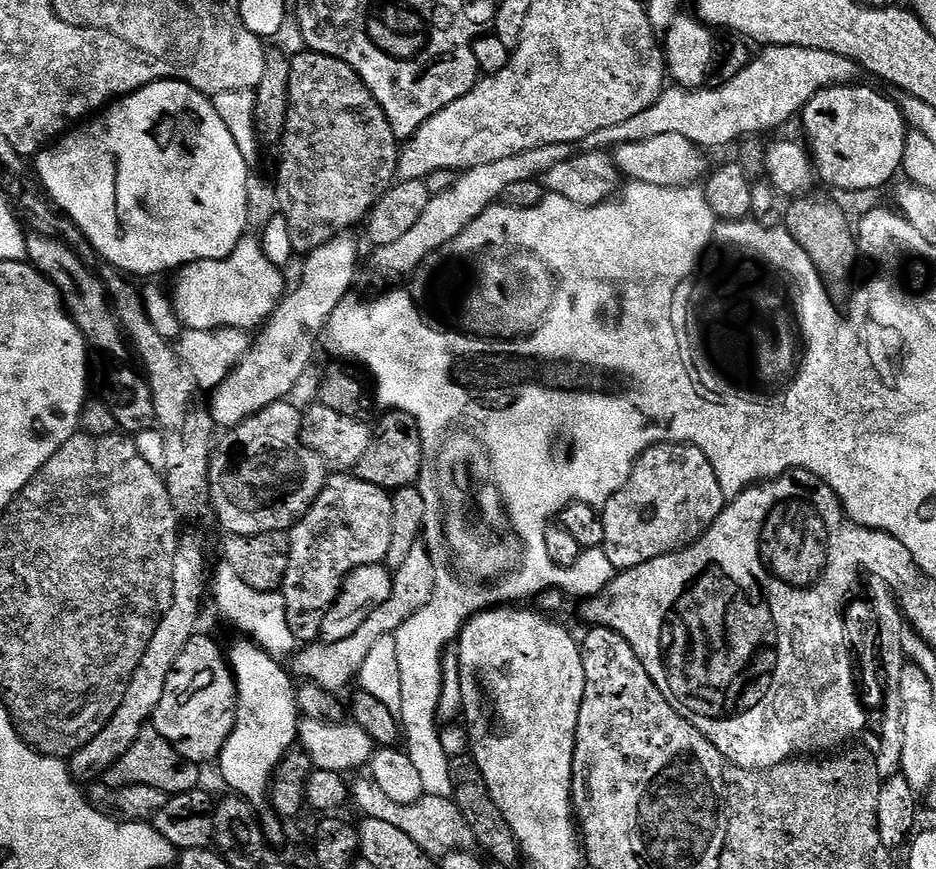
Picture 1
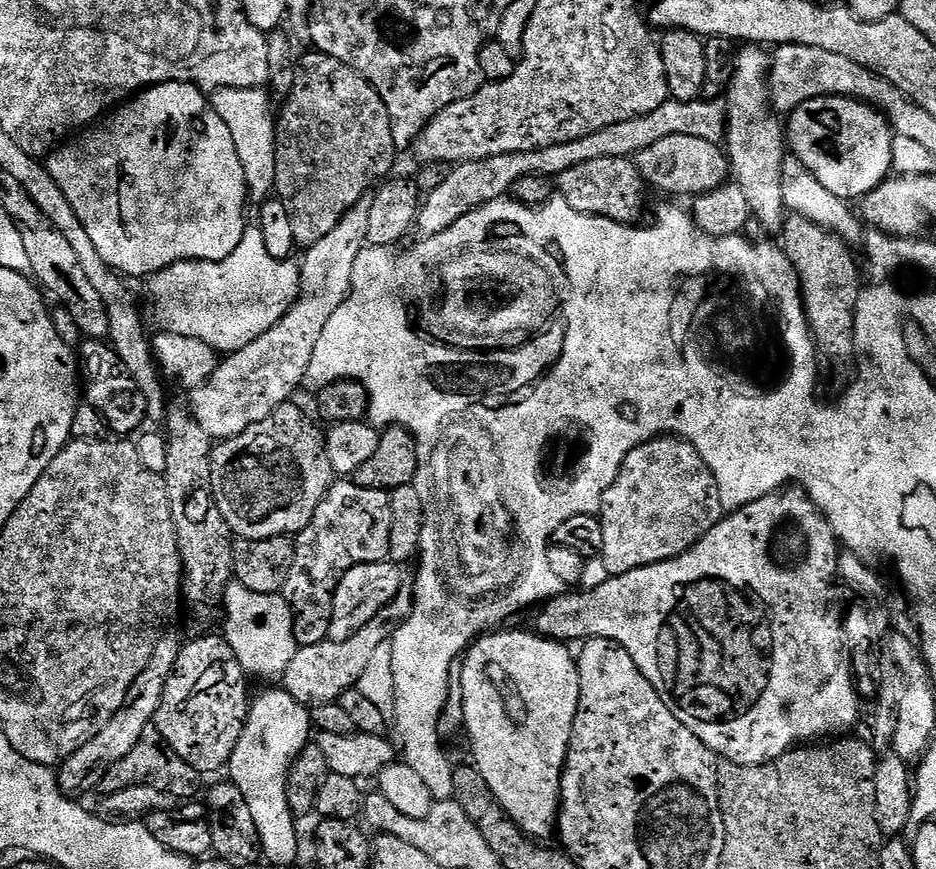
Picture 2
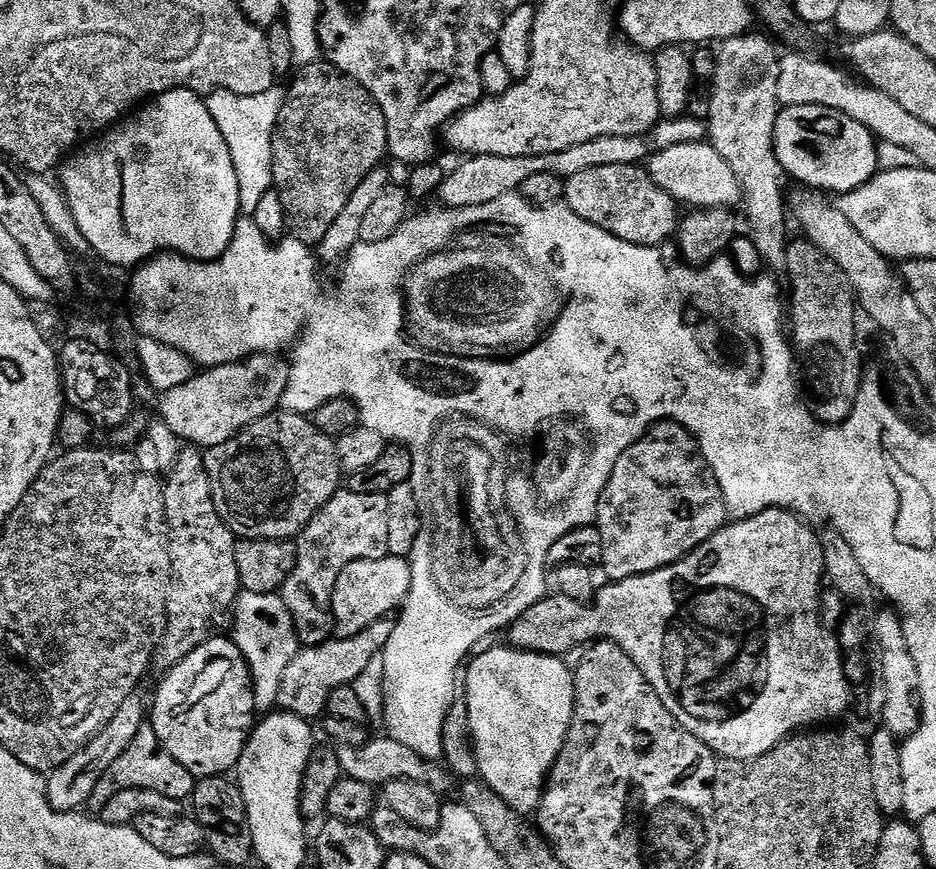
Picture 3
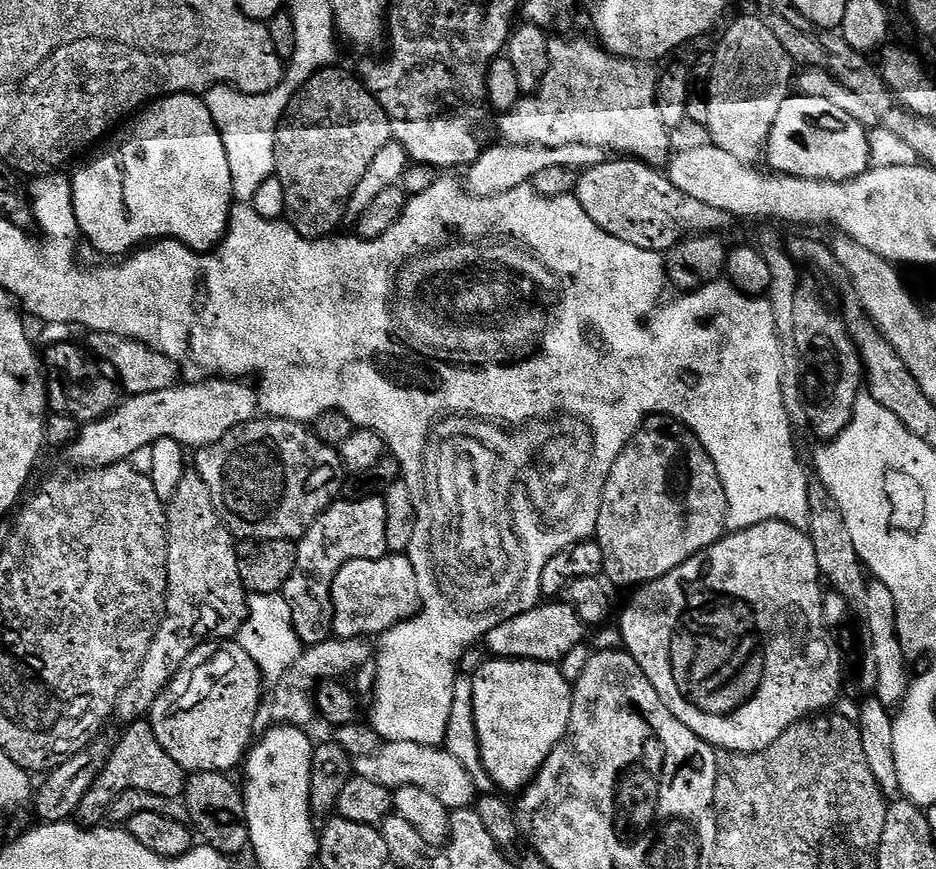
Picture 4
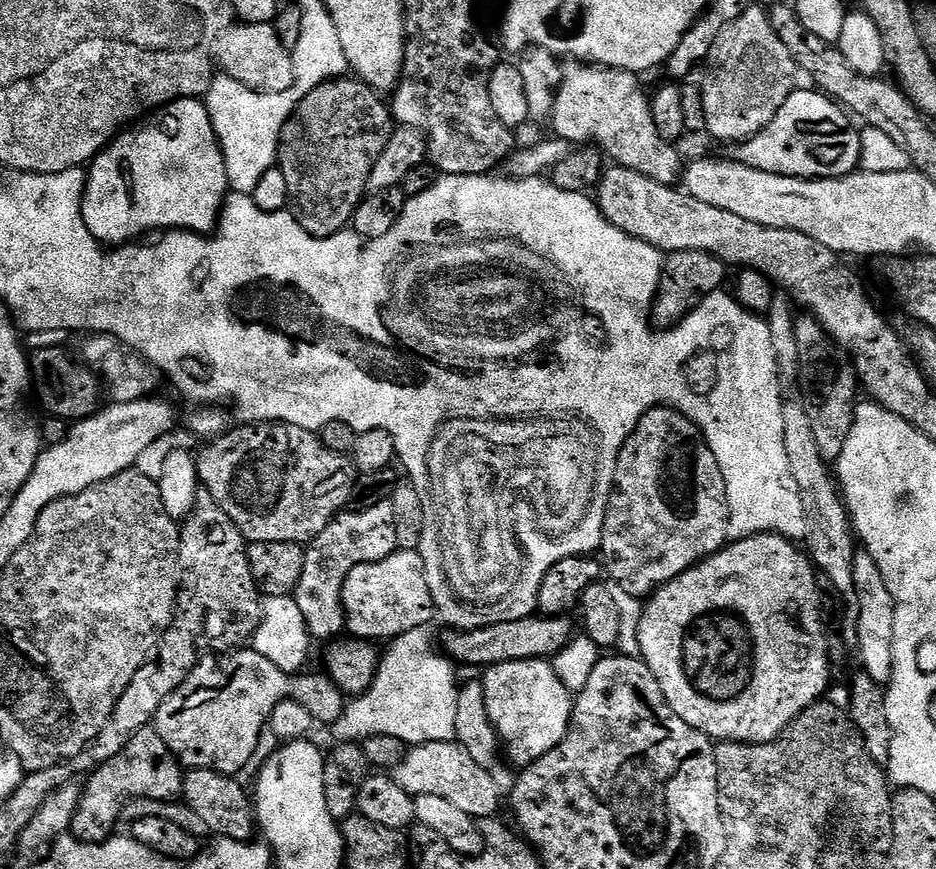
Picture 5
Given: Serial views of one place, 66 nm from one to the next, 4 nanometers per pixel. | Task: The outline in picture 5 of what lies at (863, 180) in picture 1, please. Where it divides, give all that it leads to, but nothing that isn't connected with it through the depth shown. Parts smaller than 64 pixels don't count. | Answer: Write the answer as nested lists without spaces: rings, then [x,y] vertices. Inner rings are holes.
[[[794,90],[790,98],[786,98],[784,105],[774,114],[774,118],[758,134],[754,134],[743,142],[737,143],[731,159],[739,164],[757,168],[770,174],[779,176],[798,176],[813,180],[833,180],[835,176],[851,176],[860,168],[860,132],[851,124],[849,113],[835,100],[824,95],[819,90],[800,92]]]

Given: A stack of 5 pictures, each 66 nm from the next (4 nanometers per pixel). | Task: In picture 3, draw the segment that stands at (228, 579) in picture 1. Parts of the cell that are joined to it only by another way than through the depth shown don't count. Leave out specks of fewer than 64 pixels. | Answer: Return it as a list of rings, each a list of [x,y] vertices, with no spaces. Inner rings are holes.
[[[241,591],[233,609],[232,632],[236,645],[242,650],[252,672],[257,715],[271,715],[278,706],[277,694],[282,675],[300,649],[296,627],[293,625],[293,618],[283,595],[279,593],[258,595]]]

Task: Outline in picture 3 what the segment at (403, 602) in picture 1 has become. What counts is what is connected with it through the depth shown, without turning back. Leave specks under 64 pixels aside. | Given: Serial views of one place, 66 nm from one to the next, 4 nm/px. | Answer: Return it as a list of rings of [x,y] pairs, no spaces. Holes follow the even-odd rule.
[[[385,618],[353,636],[333,638],[313,648],[301,647],[282,675],[277,694],[279,707],[303,720],[319,721],[328,712],[328,699],[332,697],[332,692],[344,684],[353,685],[366,666],[383,653],[386,642],[390,642],[392,626],[393,621]]]

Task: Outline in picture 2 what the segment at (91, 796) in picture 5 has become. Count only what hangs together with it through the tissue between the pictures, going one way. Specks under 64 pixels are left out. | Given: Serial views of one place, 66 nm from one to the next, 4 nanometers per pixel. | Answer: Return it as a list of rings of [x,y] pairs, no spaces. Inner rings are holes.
[[[153,723],[146,726],[146,730],[142,730],[142,738],[138,738],[134,750],[130,750],[126,758],[114,762],[114,766],[110,766],[110,770],[104,772],[99,791],[109,796],[118,790],[126,790],[126,786],[154,786],[154,790],[162,790],[173,796],[177,802],[184,802],[199,794],[200,780],[202,773],[194,770],[190,762],[178,758],[176,751],[168,745],[166,738],[162,738],[162,734]]]

